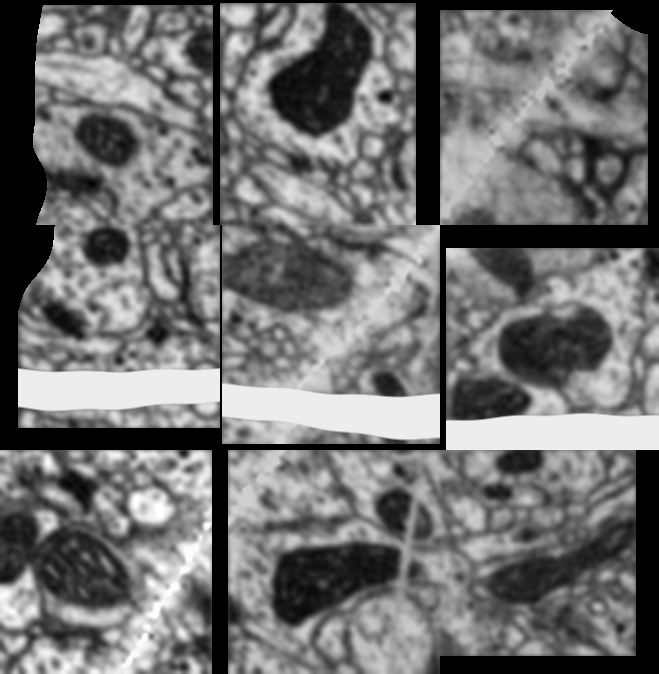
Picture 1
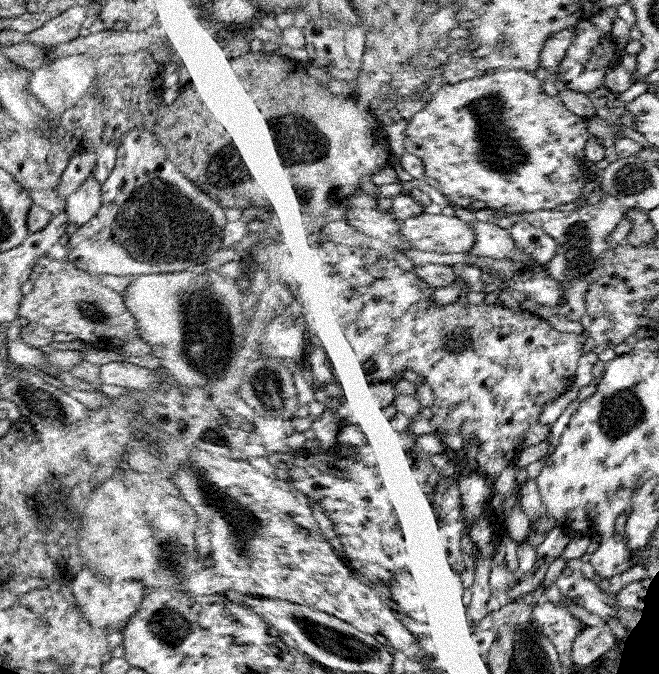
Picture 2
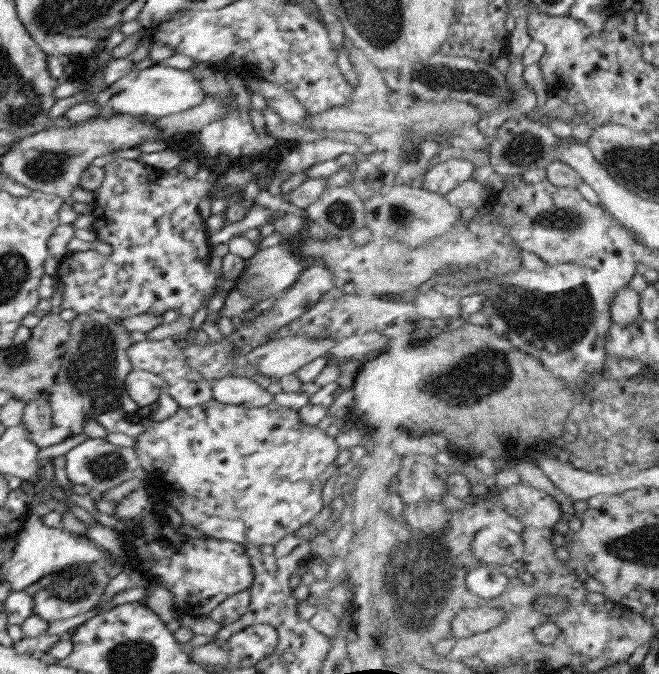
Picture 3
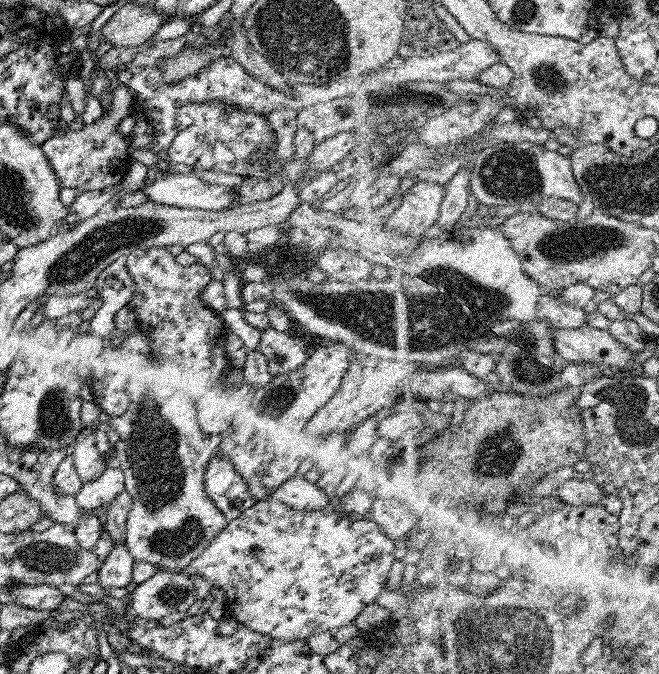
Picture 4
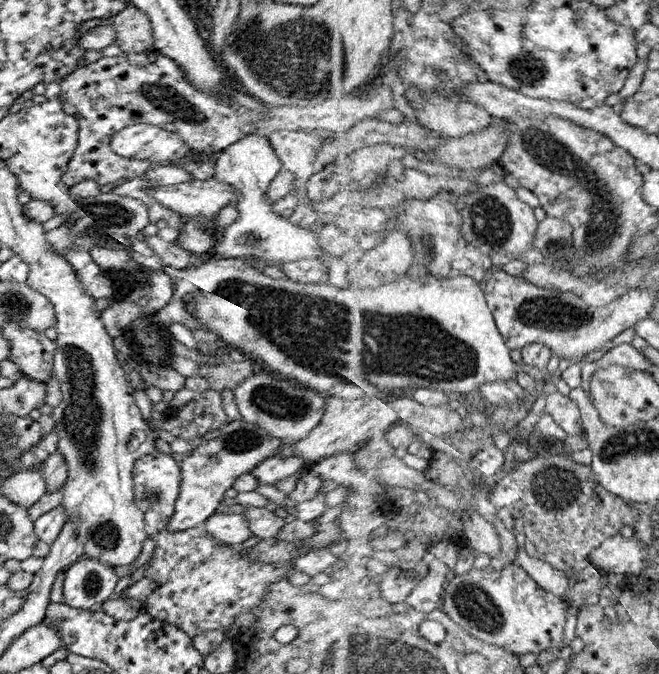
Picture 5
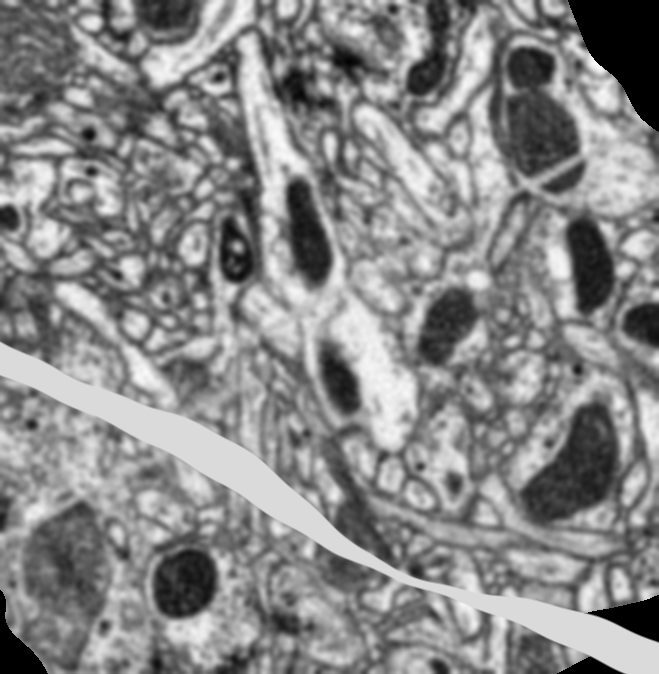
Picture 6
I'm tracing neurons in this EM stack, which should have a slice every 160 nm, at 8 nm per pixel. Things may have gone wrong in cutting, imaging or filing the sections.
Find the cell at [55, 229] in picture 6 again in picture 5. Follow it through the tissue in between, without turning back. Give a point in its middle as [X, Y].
[98, 429]

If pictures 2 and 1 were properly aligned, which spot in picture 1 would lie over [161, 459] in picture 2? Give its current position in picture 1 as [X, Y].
[410, 576]

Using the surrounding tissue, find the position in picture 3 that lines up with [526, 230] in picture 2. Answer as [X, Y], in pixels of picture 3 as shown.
[192, 399]

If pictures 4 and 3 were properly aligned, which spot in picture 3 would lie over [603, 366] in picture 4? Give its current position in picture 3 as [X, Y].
[633, 358]

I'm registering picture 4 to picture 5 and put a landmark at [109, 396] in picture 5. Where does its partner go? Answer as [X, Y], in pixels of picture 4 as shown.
[169, 401]

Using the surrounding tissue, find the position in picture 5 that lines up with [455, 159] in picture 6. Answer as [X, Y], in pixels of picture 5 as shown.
[288, 144]

